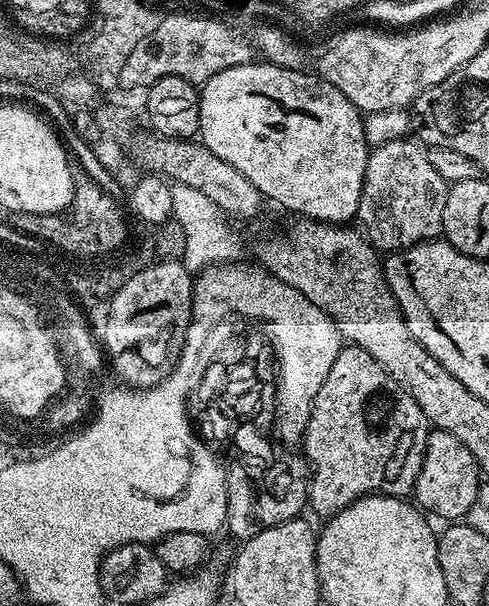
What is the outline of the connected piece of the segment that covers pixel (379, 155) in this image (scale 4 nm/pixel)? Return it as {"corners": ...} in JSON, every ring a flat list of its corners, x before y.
{"corners":[[403,139,384,143,378,148,371,148,370,158,366,160,357,220,362,221,361,228,365,236,378,251,401,251,421,245,423,241,433,241,442,237,447,188,448,183,436,172,436,167,428,163,428,152,417,140]]}

